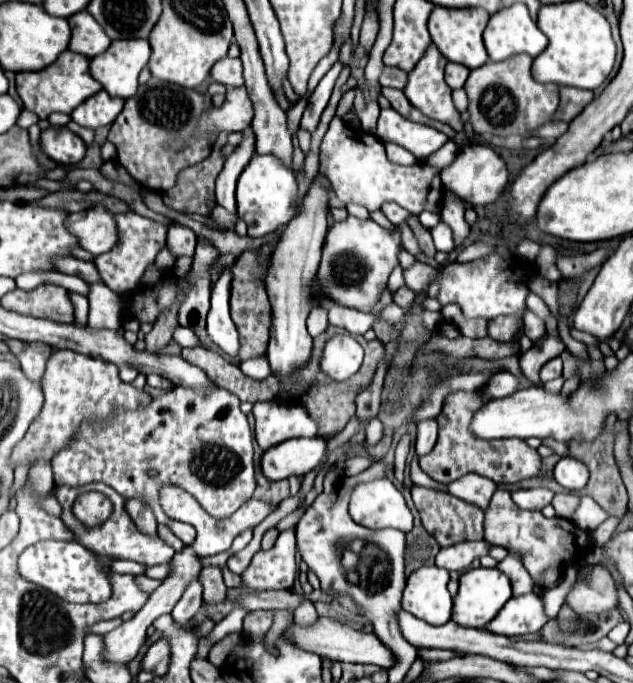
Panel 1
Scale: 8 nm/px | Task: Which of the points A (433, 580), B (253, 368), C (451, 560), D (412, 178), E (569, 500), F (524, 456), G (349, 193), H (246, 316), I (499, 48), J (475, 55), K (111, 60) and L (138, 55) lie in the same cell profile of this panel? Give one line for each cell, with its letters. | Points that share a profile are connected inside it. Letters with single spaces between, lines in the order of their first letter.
A
B
C
D G
E
F
H
I
J
K L

